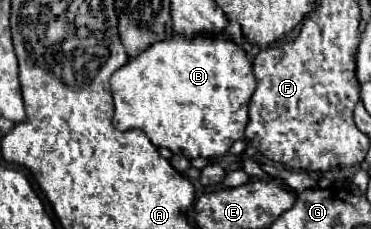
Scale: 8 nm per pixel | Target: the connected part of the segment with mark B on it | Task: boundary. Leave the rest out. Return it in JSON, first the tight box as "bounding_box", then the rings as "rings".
{"bounding_box":[111,33,255,159],"rings":[[[173,33],[167,41],[155,41],[137,57],[129,57],[129,61],[111,75],[111,93],[115,101],[113,125],[119,131],[141,129],[155,147],[167,147],[187,159],[211,159],[227,153],[235,141],[245,139],[253,91],[255,75],[247,53],[227,33],[195,35],[191,39]]]}

